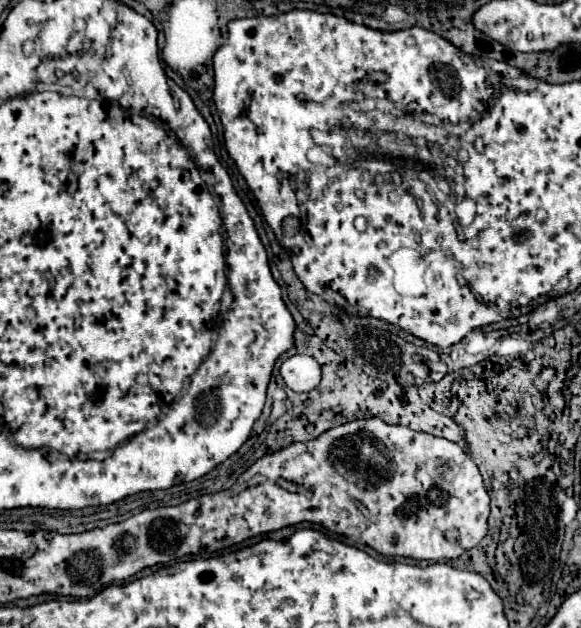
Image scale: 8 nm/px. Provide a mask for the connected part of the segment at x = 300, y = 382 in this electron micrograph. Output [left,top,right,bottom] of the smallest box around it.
[280,356,322,392]

